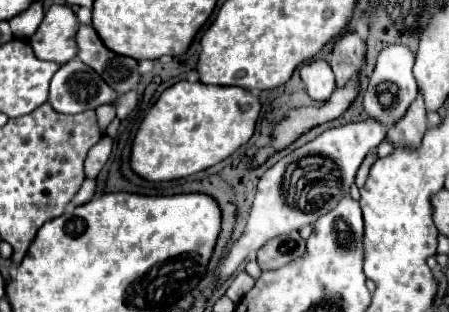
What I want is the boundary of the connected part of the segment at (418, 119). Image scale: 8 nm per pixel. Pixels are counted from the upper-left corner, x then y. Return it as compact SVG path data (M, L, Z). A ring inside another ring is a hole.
M421 94L409 106L407 114L387 130L387 140L393 148L417 148L421 144L423 132L427 130L427 114Z

